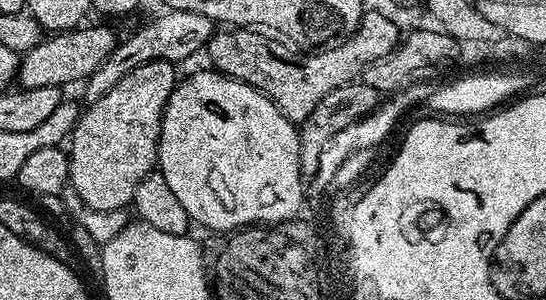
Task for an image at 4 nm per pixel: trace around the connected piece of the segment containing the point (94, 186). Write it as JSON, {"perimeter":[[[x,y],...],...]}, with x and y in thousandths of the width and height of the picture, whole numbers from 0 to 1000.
{"perimeter":[[[297,197],[244,230],[196,310],[165,347],[143,393],[126,470],[128,620],[163,693],[216,703],[245,657],[253,610],[288,540],[297,377],[324,280],[322,220]]]}

